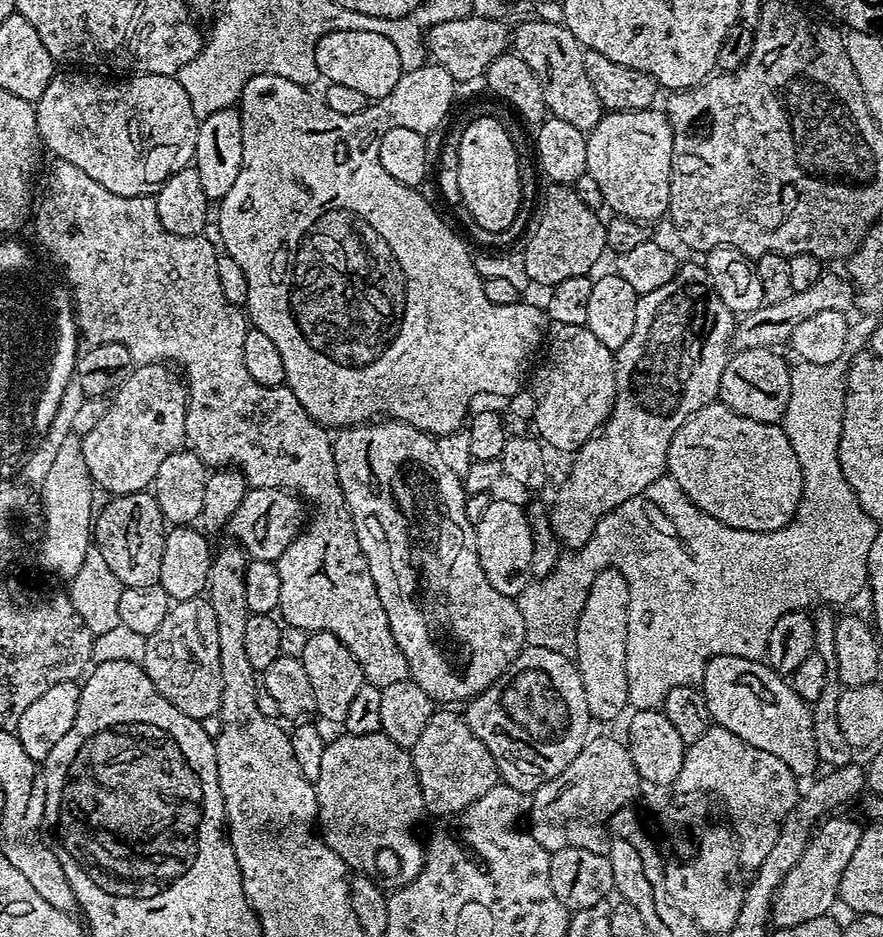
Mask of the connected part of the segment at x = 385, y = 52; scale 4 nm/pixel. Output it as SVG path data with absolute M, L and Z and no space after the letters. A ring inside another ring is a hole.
M366 30L328 32L316 47L316 65L328 84L350 86L367 96L369 101L381 100L390 94L402 75L394 42L390 42L390 38L382 38L382 34L366 34Z

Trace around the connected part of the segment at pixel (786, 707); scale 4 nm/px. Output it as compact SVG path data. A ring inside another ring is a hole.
M716 656L705 668L702 691L706 698L706 706L712 715L712 724L718 728L730 730L730 734L738 734L742 742L754 746L758 750L766 750L766 754L774 754L774 758L782 758L786 766L797 778L811 777L812 771L820 764L820 754L816 749L814 722L810 705L792 689L785 677L768 667L763 659L751 660L744 657Z

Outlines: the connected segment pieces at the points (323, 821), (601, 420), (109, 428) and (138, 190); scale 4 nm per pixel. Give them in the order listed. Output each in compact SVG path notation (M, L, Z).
M381 731L374 734L362 734L361 736L340 734L337 740L329 739L325 743L324 753L322 754L322 766L314 783L316 786L316 801L320 807L318 813L319 831L322 833L324 841L330 846L330 850L334 850L334 854L338 854L338 858L342 858L342 862L347 864L353 873L369 876L375 884L380 885L385 890L401 888L402 885L409 884L419 874L424 865L425 845L421 841L420 844L416 841L416 836L411 832L411 828L419 822L420 815L425 815L426 809L422 798L422 790L420 789L420 780L416 777L411 755L405 749L400 748L394 742L390 742L390 738L386 738Z
M557 324L551 329L552 337L547 337L548 353L536 372L536 385L530 391L536 395L535 435L549 449L557 448L560 452L575 453L591 436L603 428L612 412L612 404L616 401L616 357L609 348L602 346L594 334L585 325L566 326Z
M167 363L133 367L128 380L111 397L102 418L79 441L93 485L97 489L105 488L112 496L145 491L154 474L158 474L163 459L185 447L187 405L187 387Z
M68 70L65 76L60 76L60 74L53 75L51 82L46 86L46 90L42 90L42 98L35 101L34 107L37 118L37 130L40 131L40 139L42 141L43 147L48 148L53 153L51 154L55 159L65 160L70 162L70 166L78 166L78 170L82 170L82 174L90 174L90 178L94 178L94 182L98 182L98 186L106 186L106 190L110 190L110 194L122 194L123 196L142 196L151 193L153 190L159 189L160 185L164 183L165 180L170 179L174 173L182 171L182 169L189 167L193 163L192 155L194 154L194 146L196 145L196 125L198 123L196 115L194 114L194 109L190 106L190 98L186 94L186 90L182 90L179 79L176 76L163 76L162 74L150 74L149 72L142 72L139 74L128 74L123 78L116 78L120 80L91 80L88 76L83 76L83 71L80 70Z

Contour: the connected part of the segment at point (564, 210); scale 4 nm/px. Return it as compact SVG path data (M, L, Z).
M552 186L549 189L545 196L543 193L538 219L527 237L528 245L522 248L526 274L533 285L551 286L566 282L566 278L589 275L593 271L591 268L599 262L600 255L606 252L605 221L596 217L599 216L597 209L586 206L586 202L582 202L571 187Z

